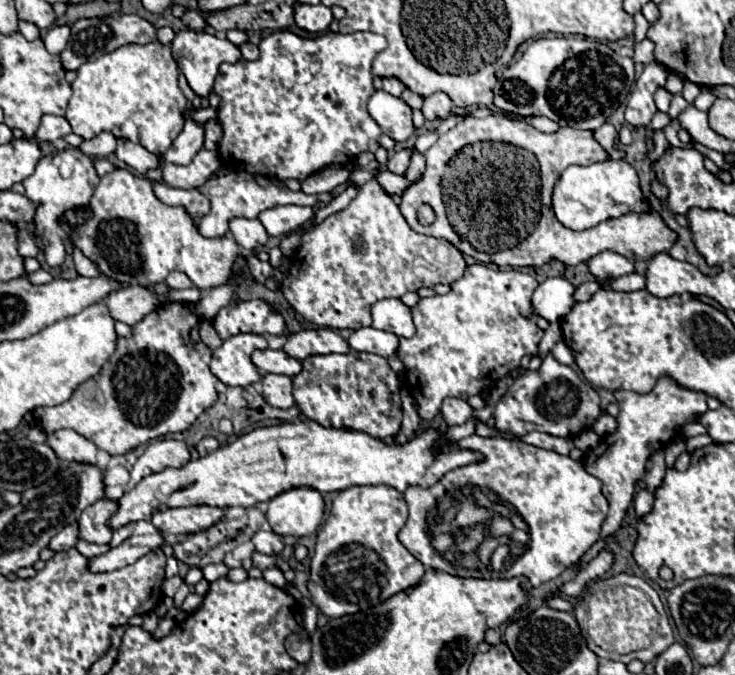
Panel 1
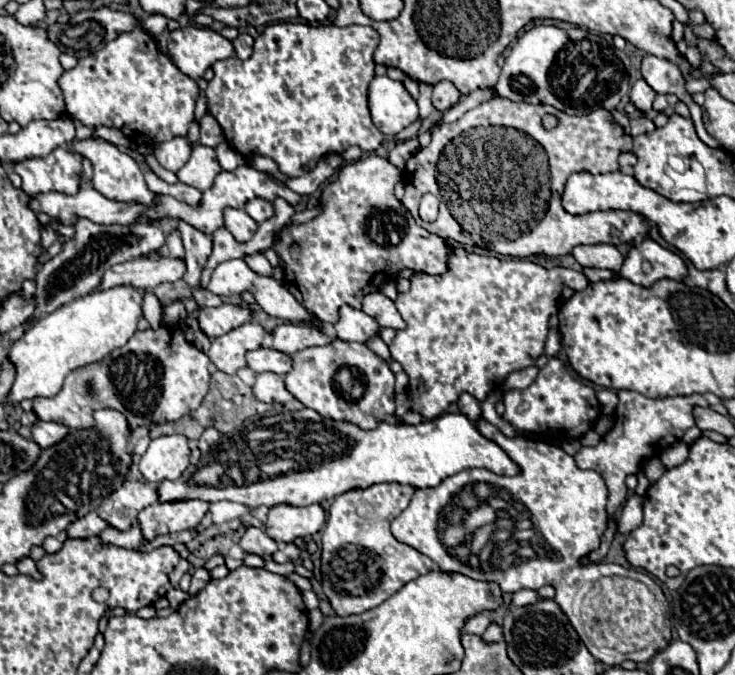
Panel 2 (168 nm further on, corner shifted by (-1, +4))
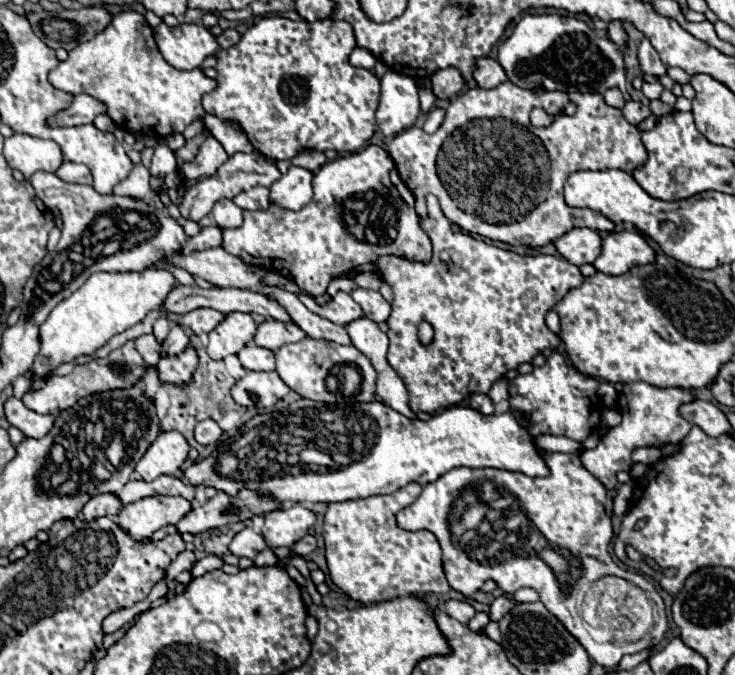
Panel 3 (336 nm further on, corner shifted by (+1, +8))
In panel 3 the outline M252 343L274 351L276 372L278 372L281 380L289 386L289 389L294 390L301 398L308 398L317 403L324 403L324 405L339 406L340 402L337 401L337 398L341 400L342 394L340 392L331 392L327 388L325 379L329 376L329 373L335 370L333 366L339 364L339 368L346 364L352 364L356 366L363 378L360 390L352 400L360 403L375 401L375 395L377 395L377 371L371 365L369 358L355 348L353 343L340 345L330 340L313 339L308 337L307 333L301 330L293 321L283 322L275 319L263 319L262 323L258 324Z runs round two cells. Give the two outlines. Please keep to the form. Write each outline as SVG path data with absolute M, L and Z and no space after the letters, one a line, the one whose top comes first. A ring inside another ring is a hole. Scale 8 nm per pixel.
M263 319L262 323L258 324L252 343L271 351L277 351L287 344L299 342L307 337L307 333L293 321L283 322L275 319Z
M310 337L304 338L299 342L287 344L279 350L274 351L276 358L276 372L279 377L290 390L294 390L301 398L308 398L317 403L324 403L324 405L336 405L339 406L342 394L331 392L327 388L327 382L325 379L329 376L329 373L333 372L333 366L342 367L346 364L352 364L359 370L359 374L362 376L360 390L358 394L354 396L353 401L360 403L368 403L375 401L375 395L377 395L376 383L378 379L377 371L371 365L369 358L365 354L352 344L340 345L336 342L324 339L313 339Z

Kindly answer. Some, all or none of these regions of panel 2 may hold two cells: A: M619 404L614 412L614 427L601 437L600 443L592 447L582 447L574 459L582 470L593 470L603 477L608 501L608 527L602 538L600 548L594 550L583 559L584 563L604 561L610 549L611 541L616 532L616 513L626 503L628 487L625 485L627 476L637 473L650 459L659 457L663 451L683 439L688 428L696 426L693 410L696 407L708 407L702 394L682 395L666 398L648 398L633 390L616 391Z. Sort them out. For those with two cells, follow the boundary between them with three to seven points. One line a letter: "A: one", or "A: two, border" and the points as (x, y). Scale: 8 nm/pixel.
A: one

